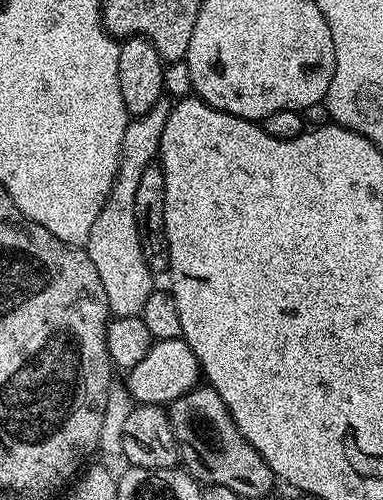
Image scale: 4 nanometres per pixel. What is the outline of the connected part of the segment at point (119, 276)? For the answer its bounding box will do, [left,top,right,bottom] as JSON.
[83,94,174,316]

